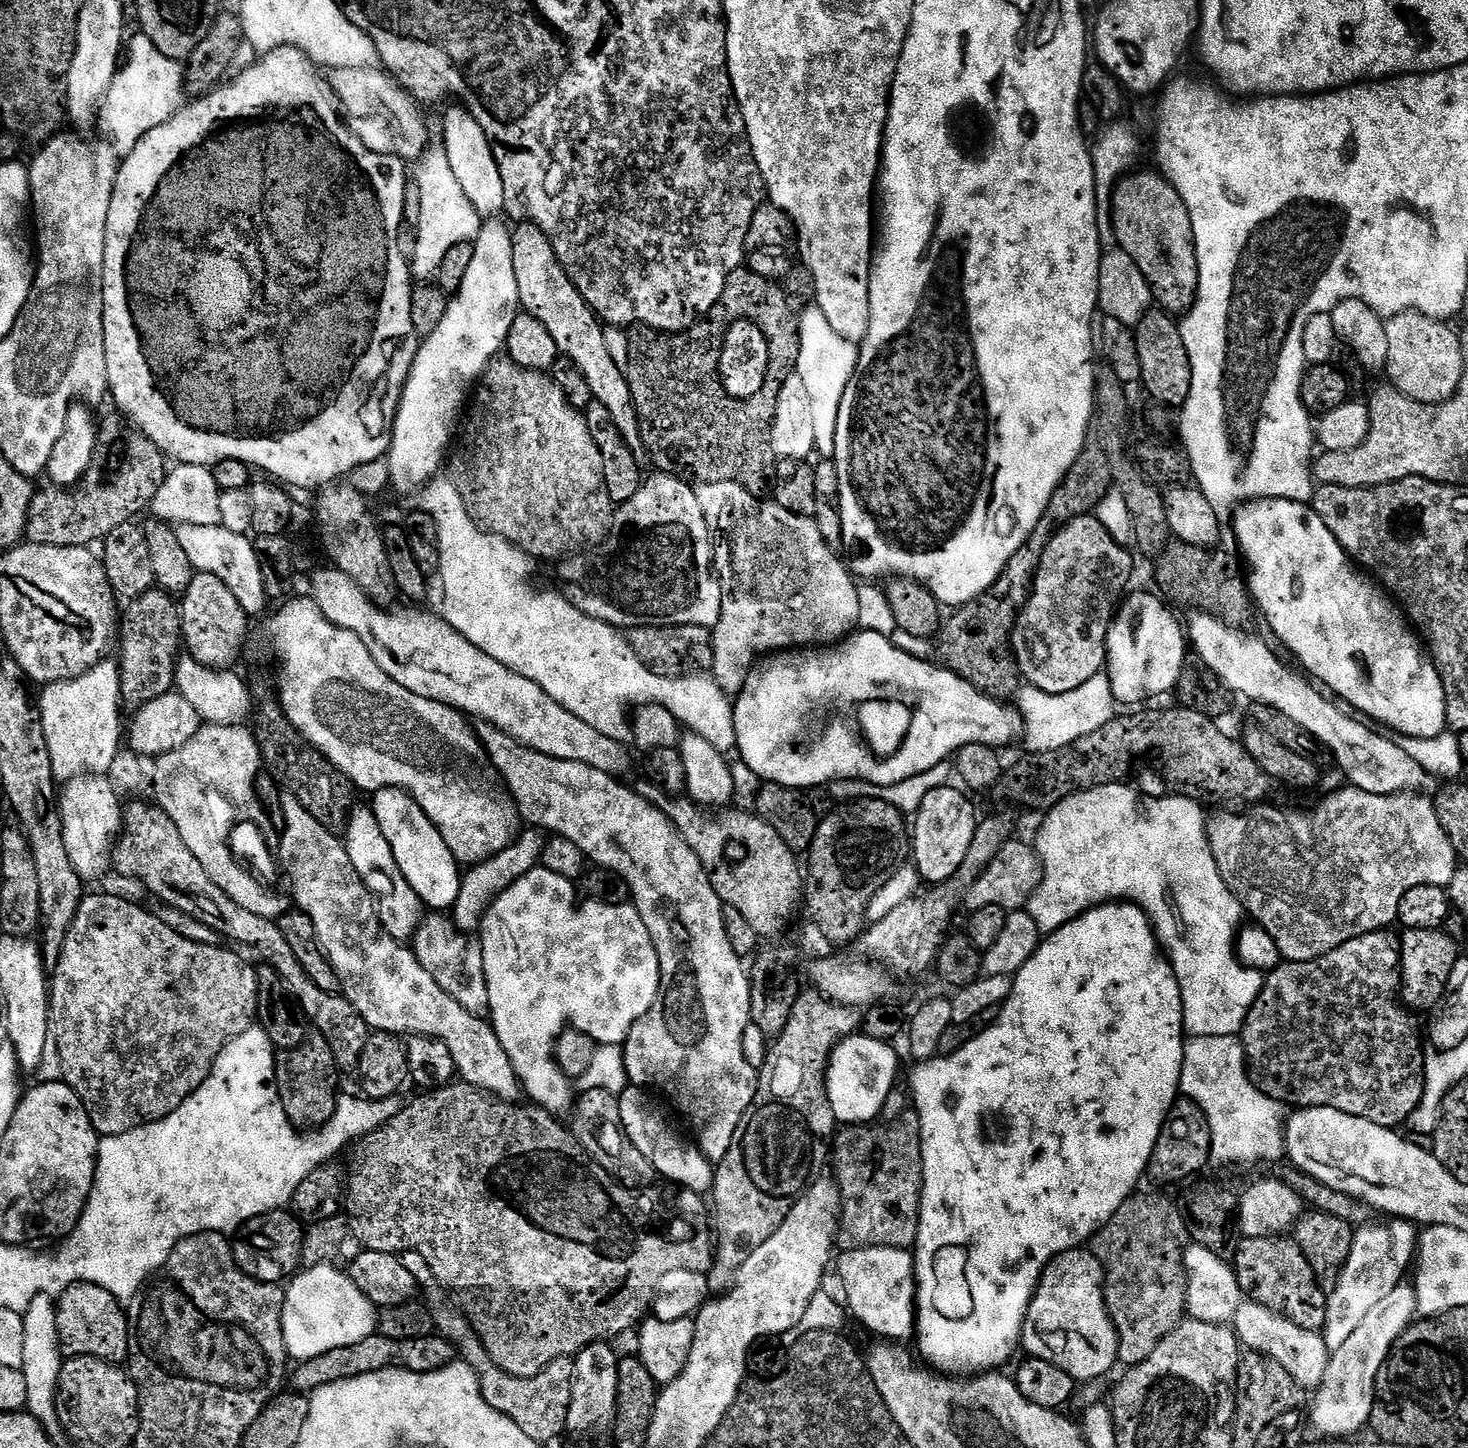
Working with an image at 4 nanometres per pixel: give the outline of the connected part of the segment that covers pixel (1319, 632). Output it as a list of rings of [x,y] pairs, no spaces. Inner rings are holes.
[[[1256,498],[1235,513],[1235,520],[1236,540],[1240,543],[1238,552],[1248,571],[1246,587],[1251,599],[1255,607],[1257,604],[1264,611],[1277,638],[1304,663],[1303,671],[1325,689],[1333,688],[1345,705],[1353,704],[1357,713],[1365,712],[1360,714],[1377,725],[1393,728],[1401,737],[1430,739],[1445,731],[1448,703],[1436,665],[1426,658],[1421,641],[1409,621],[1396,617],[1397,605],[1387,604],[1385,593],[1367,575],[1361,574],[1355,563],[1350,562],[1348,553],[1319,514],[1310,511],[1309,505],[1307,508],[1300,500]]]

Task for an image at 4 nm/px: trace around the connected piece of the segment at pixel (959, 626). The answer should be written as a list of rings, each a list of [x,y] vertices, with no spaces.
[[[1032,547],[1021,548],[987,594],[975,602],[957,607],[960,609],[949,620],[947,617],[935,633],[940,660],[981,690],[998,687],[1012,672],[1012,660],[1008,657],[1008,635],[1012,632],[1012,624],[1014,628],[1014,613],[1023,605],[1030,581],[1036,575],[1036,566],[1040,563],[1041,549]]]

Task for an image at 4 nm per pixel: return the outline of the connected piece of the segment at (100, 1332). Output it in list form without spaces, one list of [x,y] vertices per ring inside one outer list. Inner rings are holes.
[[[85,1282],[71,1284],[58,1297],[58,1303],[56,1305],[58,1334],[60,1335],[61,1345],[72,1356],[96,1356],[99,1360],[109,1362],[115,1361],[117,1359],[115,1357],[116,1355],[120,1355],[122,1358],[128,1356],[128,1337],[130,1335],[128,1316],[126,1312],[123,1312],[116,1305],[115,1299],[117,1300],[117,1297],[109,1289],[99,1288],[97,1284],[87,1284]]]

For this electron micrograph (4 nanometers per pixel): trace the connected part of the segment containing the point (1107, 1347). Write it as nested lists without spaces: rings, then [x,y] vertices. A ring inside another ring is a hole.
[[[1070,1248],[1054,1256],[1056,1264],[1048,1262],[1045,1265],[1040,1286],[1035,1287],[1029,1304],[1028,1320],[1032,1330],[1040,1330],[1046,1342],[1050,1342],[1050,1346],[1058,1354],[1064,1352],[1070,1362],[1082,1364],[1078,1368],[1067,1370],[1077,1381],[1082,1382],[1098,1378],[1115,1369],[1116,1336],[1101,1308],[1098,1288],[1106,1270],[1099,1269],[1096,1264],[1099,1255],[1082,1248]],[[1085,1362],[1088,1366],[1084,1366]]]

